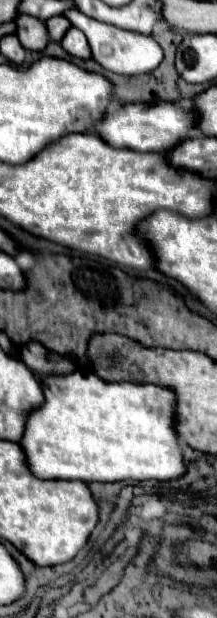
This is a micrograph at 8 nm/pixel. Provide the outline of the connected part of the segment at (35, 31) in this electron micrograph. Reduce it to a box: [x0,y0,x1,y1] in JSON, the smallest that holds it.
[17,16,49,50]

